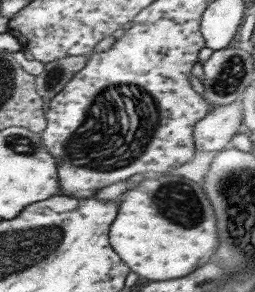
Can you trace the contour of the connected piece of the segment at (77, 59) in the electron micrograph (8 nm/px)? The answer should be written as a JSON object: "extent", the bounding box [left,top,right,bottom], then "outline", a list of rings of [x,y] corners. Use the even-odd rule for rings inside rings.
{"extent":[37,55,90,104],"outline":[[[85,55],[67,57],[46,65],[44,73],[37,77],[38,92],[43,96],[46,104],[87,66],[90,57]]]}

